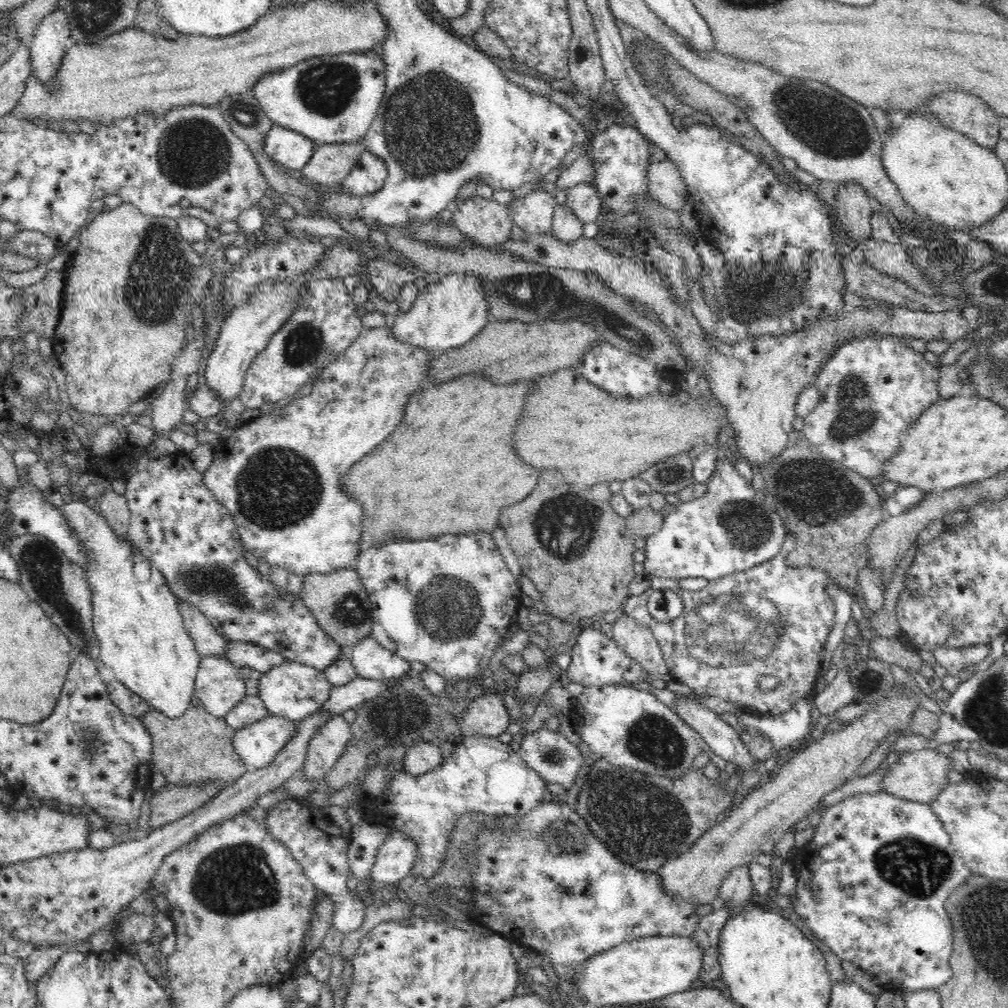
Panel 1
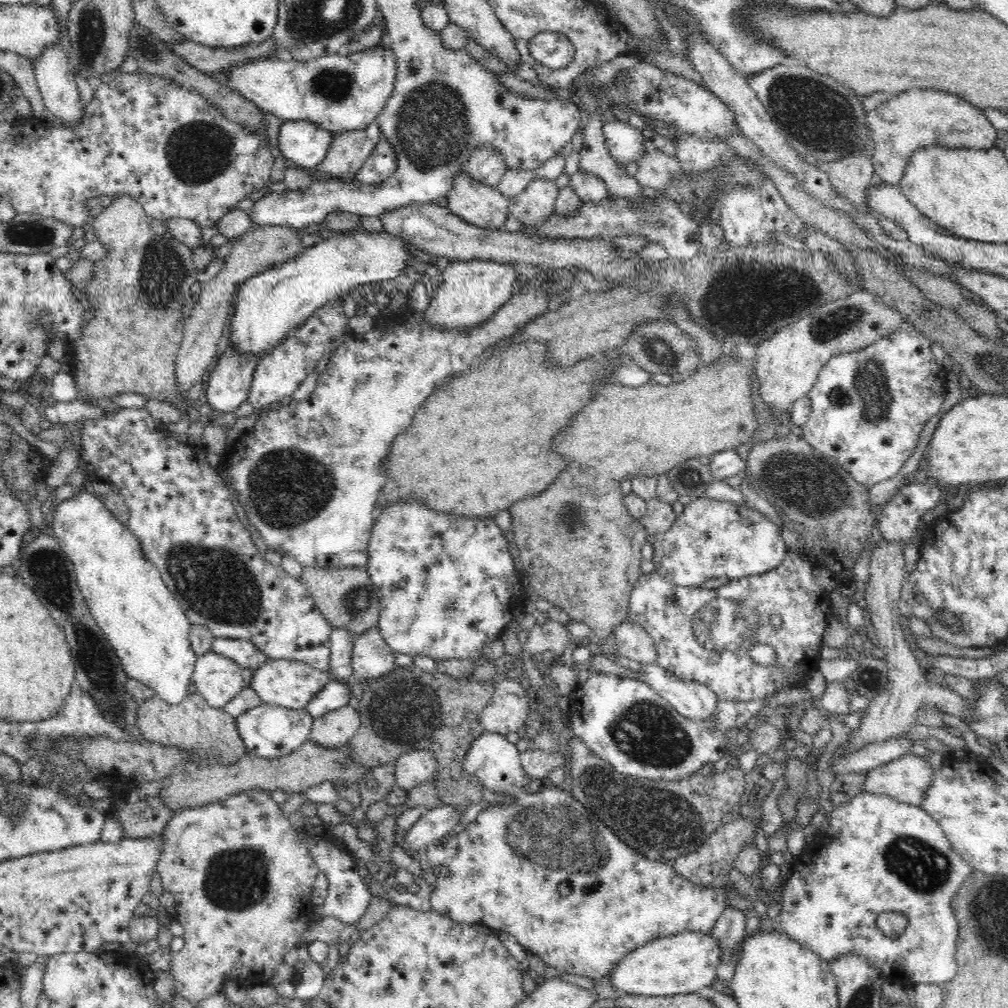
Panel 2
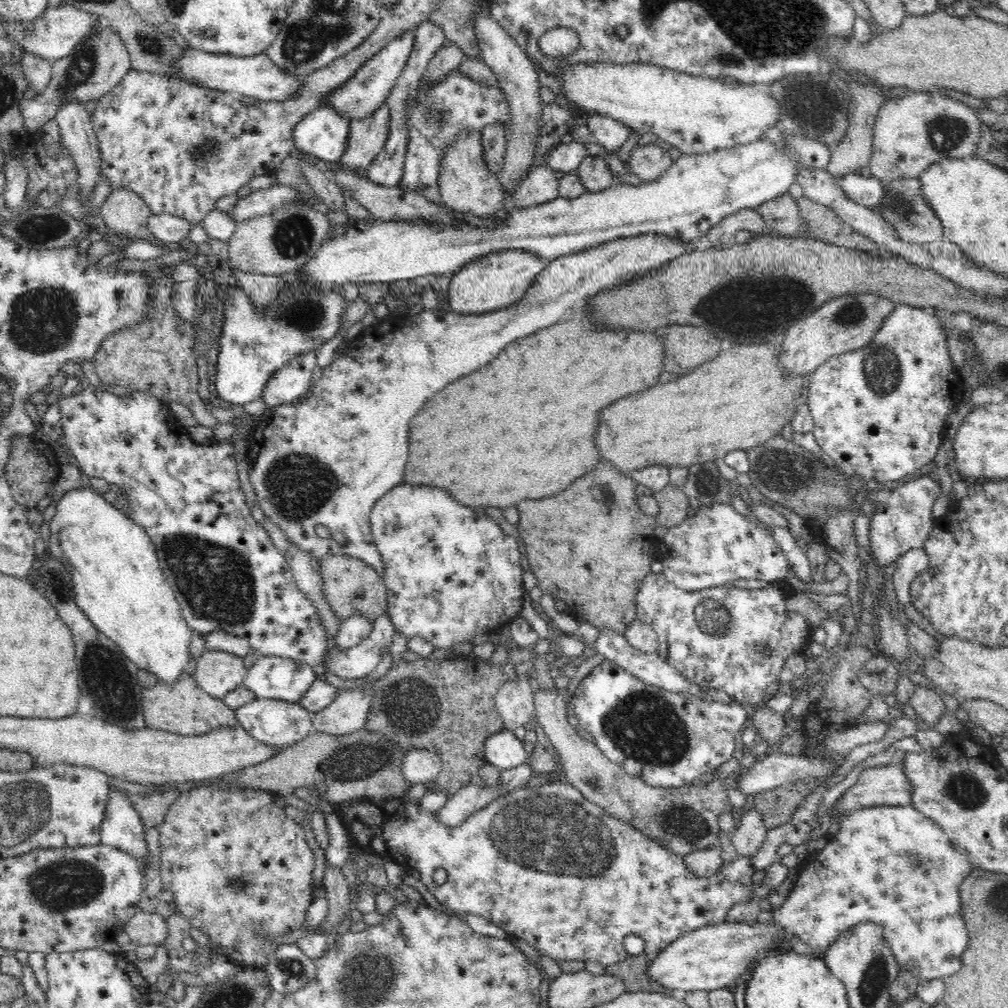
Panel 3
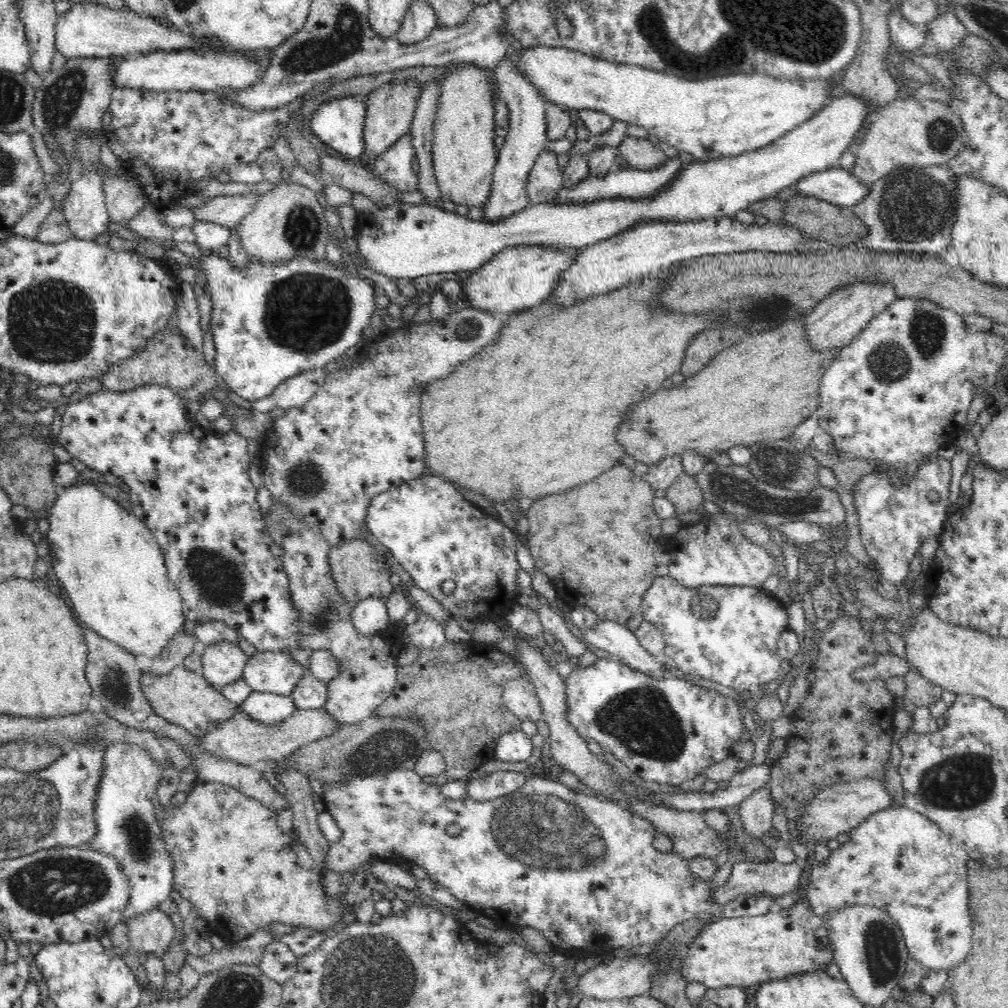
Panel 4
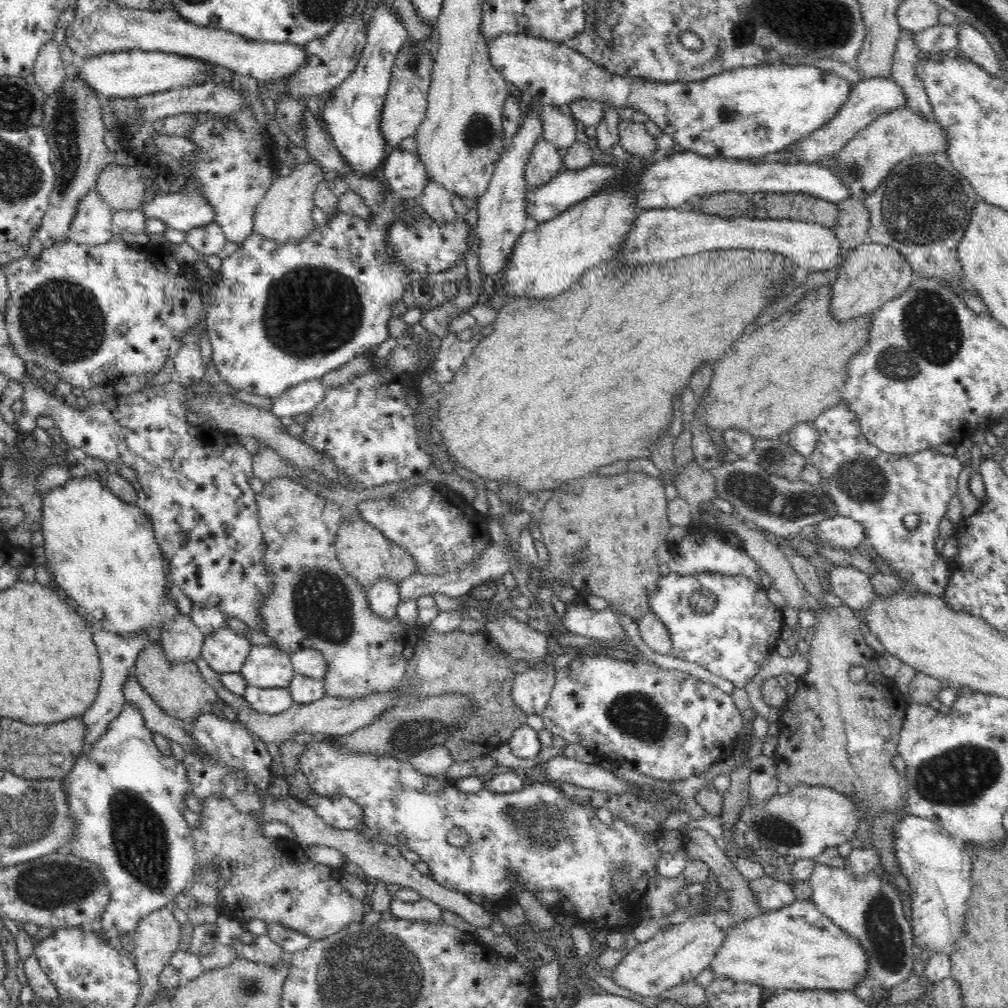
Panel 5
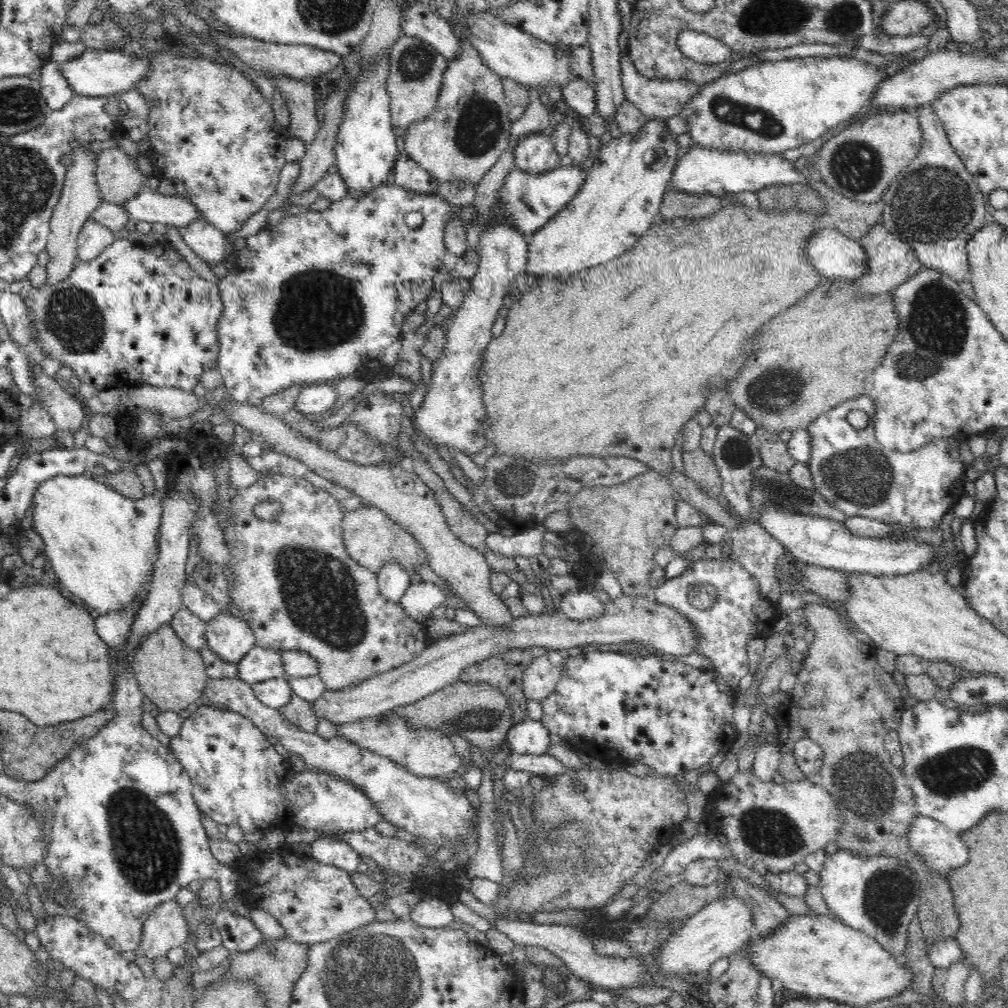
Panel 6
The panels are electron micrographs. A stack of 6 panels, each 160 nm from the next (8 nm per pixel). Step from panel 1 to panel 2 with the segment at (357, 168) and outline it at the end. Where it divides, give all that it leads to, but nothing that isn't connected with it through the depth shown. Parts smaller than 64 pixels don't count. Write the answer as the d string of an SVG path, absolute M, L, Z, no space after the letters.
M382 138L352 179L359 185L380 185L394 176L396 169L396 153L390 143Z

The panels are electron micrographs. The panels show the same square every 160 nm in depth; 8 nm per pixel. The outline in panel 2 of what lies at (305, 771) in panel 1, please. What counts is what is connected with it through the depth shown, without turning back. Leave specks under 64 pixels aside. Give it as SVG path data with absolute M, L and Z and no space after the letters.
M346 704L338 710L314 718L309 740L324 748L340 748L352 741L360 726L360 713Z

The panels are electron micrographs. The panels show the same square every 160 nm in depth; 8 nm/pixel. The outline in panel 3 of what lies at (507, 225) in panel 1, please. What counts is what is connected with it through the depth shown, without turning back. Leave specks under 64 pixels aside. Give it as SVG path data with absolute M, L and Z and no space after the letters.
M482 132L461 135L457 142L445 153L440 161L440 179L438 187L441 202L449 209L462 214L473 214L476 218L488 218L502 210L505 191L498 176L492 175L482 149Z

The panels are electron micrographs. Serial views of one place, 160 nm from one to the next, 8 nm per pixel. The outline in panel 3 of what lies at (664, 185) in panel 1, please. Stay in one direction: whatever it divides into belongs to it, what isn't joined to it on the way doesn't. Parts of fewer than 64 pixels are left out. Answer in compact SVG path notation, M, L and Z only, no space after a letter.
M656 140L645 146L637 144L631 152L627 166L639 179L648 182L660 178L672 164L672 155Z

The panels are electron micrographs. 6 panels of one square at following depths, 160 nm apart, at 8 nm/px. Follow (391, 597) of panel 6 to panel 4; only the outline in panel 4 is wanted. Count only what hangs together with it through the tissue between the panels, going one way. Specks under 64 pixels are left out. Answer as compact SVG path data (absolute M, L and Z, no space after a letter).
M368 597L354 605L352 623L360 635L371 636L373 633L390 630L390 614L386 601L380 597Z

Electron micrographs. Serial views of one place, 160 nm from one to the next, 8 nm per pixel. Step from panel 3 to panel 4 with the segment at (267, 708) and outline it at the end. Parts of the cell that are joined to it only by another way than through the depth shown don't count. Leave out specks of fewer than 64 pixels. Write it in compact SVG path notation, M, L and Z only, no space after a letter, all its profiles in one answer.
M252 692L239 705L239 709L250 718L268 727L274 727L286 720L297 708L291 696L280 696L273 692Z

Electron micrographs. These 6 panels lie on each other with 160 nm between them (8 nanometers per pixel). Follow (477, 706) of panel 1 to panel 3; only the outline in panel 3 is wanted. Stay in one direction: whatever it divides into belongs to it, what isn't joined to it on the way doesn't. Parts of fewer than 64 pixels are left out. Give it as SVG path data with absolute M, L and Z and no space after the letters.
M519 676L499 688L495 696L495 707L505 730L513 732L536 719L535 684L533 678Z

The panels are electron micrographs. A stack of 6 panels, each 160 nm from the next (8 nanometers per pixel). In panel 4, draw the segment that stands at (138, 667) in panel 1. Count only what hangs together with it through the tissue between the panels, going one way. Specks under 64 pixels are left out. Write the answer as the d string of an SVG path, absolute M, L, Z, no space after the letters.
M76 483L61 489L49 510L48 559L52 572L59 578L78 614L80 624L88 626L104 639L119 644L132 655L143 655L154 661L177 633L185 630L183 601L167 575L165 558L150 529L113 498L106 496L90 483Z

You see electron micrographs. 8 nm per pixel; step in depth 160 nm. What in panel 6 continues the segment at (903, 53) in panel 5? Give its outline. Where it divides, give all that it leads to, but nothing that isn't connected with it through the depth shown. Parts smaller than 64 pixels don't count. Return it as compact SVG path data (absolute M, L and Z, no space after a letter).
M920 105L916 116L923 131L923 144L916 160L897 176L881 197L884 203L881 222L916 251L923 267L939 270L958 282L970 280L967 242L986 222L988 212L983 195L950 145L932 105Z

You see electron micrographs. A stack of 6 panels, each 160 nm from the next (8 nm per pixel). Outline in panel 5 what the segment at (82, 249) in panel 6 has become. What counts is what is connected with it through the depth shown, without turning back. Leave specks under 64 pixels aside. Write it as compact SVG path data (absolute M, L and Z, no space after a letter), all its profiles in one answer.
M95 189L81 198L71 221L68 237L78 244L104 244L115 231L112 226L112 211Z

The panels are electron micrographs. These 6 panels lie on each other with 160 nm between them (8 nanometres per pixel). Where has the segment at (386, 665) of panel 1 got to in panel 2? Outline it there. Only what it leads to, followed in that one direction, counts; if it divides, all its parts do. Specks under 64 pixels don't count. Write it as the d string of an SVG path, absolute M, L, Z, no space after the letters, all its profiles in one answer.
M376 627L356 637L351 666L356 677L371 681L397 668L394 651Z

